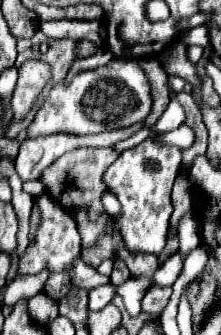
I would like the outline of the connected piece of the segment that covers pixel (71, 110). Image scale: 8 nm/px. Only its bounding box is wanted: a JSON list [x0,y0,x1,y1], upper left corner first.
[28,57,152,137]

